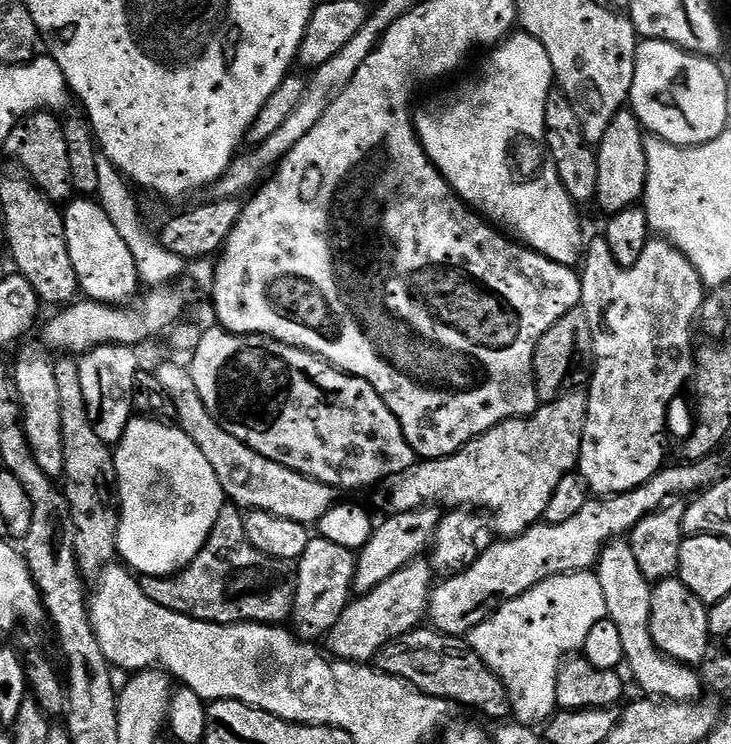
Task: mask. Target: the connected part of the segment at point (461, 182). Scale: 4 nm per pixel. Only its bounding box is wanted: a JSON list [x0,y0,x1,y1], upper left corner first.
[414,30,586,265]

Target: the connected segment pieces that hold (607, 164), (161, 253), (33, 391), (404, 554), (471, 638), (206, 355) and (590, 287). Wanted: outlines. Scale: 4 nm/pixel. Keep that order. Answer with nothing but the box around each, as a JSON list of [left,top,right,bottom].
[[594,110,648,218],[96,155,186,286],[14,348,64,477],[352,507,441,593],[466,571,607,726],[190,326,418,490],[578,238,706,498]]

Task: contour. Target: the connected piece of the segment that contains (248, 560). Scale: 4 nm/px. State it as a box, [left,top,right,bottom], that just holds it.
[140,514,296,625]

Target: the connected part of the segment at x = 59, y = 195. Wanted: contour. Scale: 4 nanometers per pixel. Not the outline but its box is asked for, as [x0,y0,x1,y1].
[2,110,73,202]

